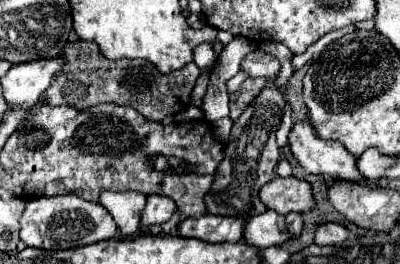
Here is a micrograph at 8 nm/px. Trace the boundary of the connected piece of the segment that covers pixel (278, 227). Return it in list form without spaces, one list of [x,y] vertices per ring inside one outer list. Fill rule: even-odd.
[[[265,210],[259,216],[253,216],[245,224],[245,242],[267,248],[267,246],[281,246],[291,238],[285,216],[275,214],[275,210]]]

